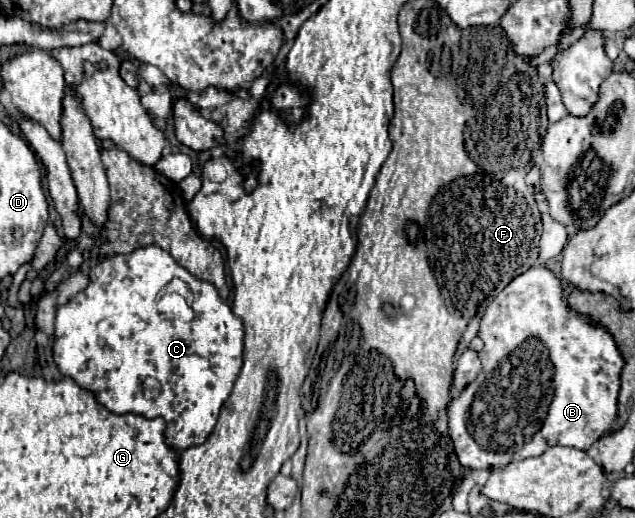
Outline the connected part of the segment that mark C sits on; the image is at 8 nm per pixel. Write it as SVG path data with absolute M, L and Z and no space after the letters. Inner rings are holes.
M157 245L139 247L127 255L113 255L91 267L89 285L65 305L57 307L53 337L53 361L61 375L75 379L83 389L91 391L95 401L111 413L163 417L169 425L165 431L167 443L177 451L185 451L207 441L243 367L243 321L219 297L215 285L195 279ZM174 278L189 283L193 293L190 305L180 294L161 293ZM147 379L157 381L157 395L145 395Z

